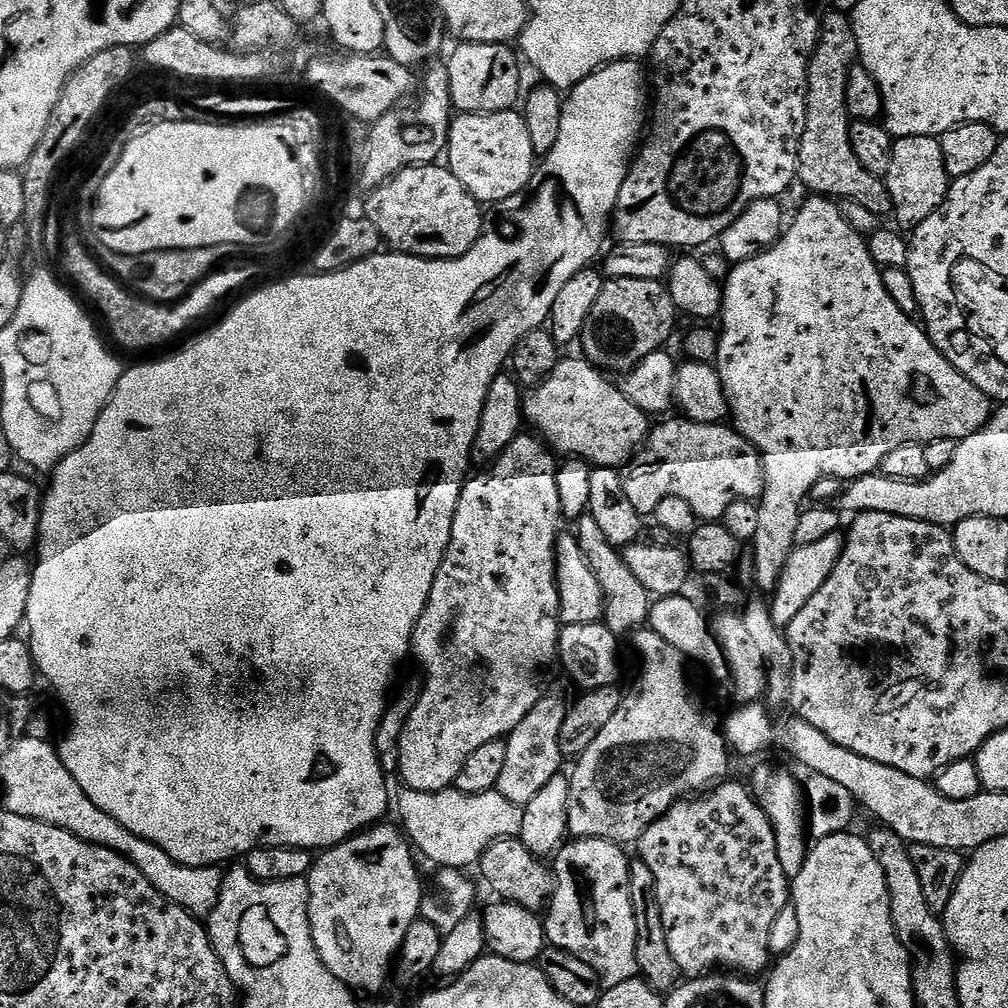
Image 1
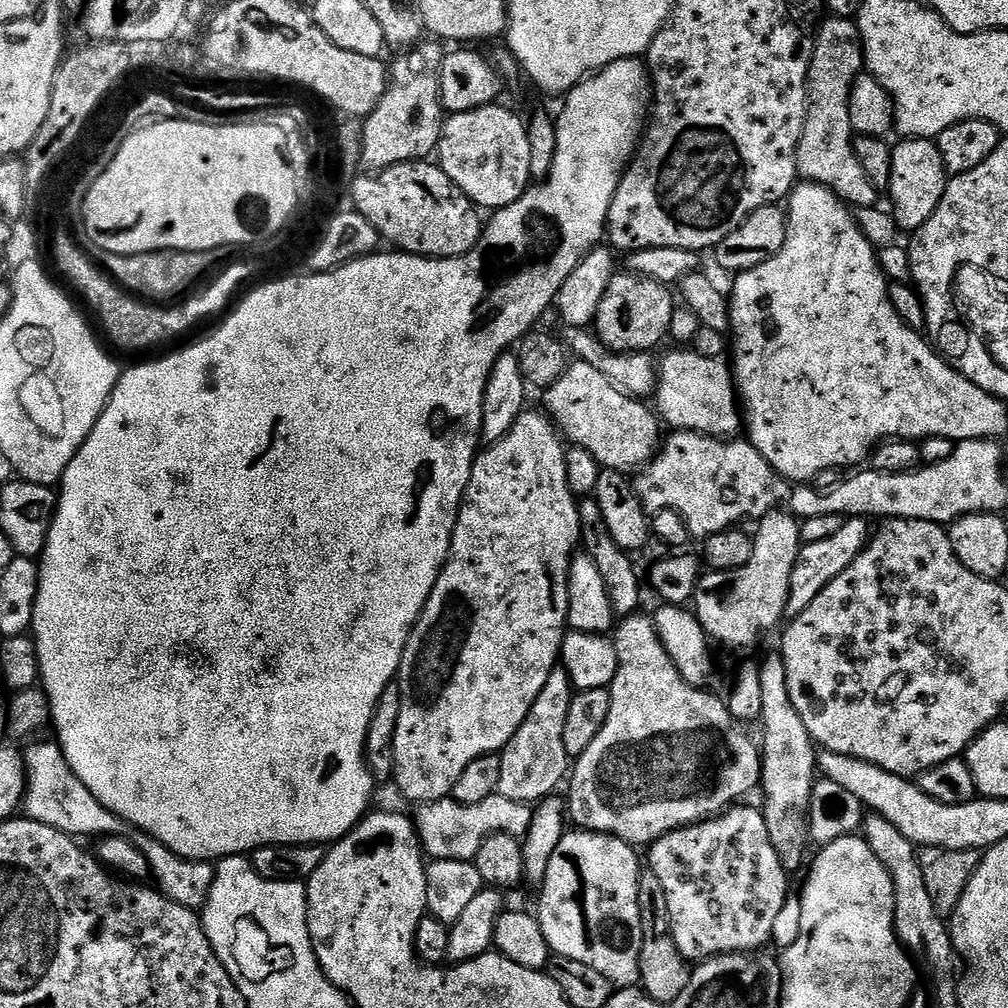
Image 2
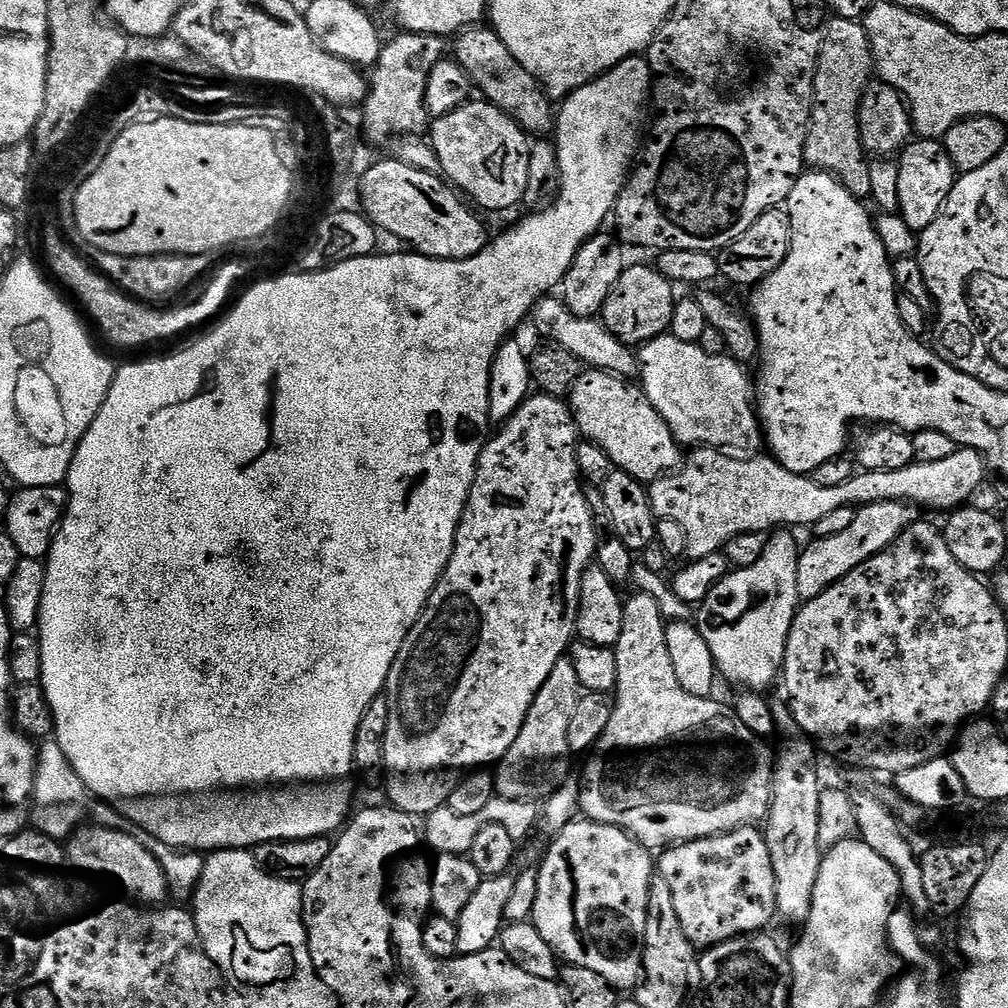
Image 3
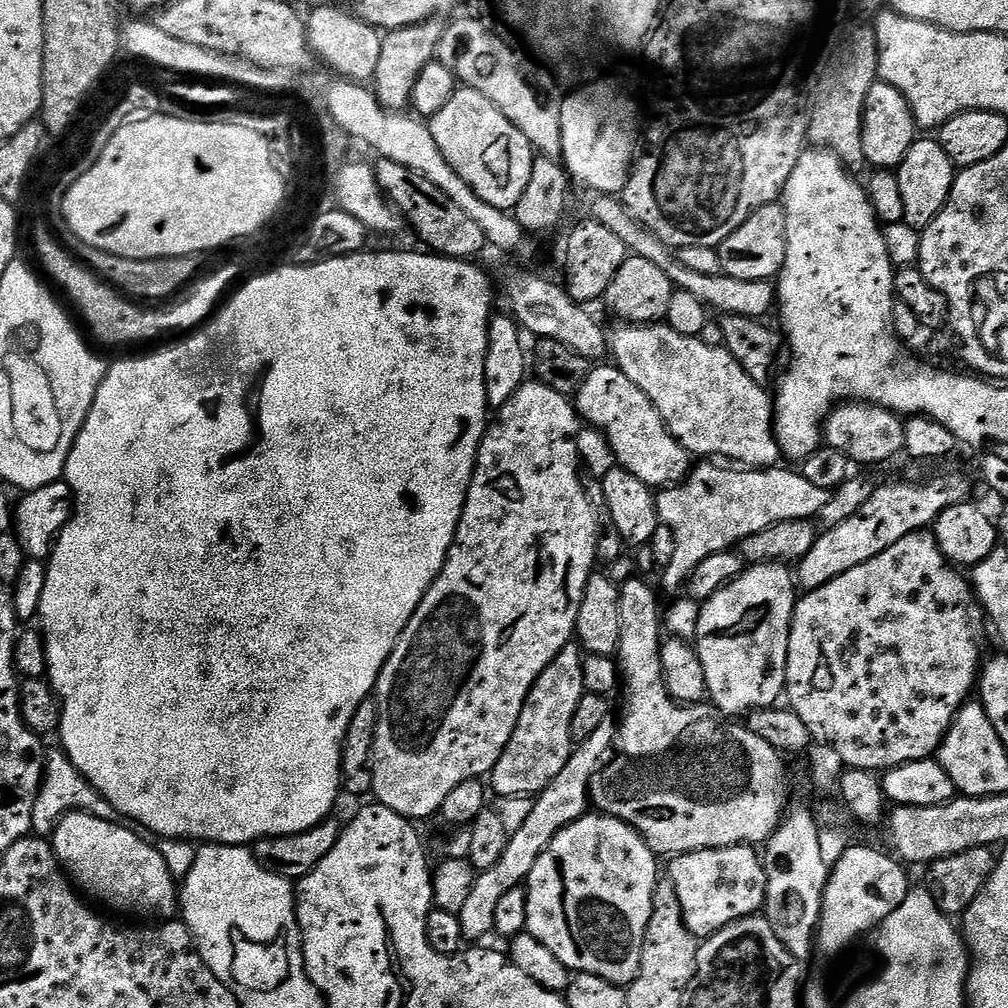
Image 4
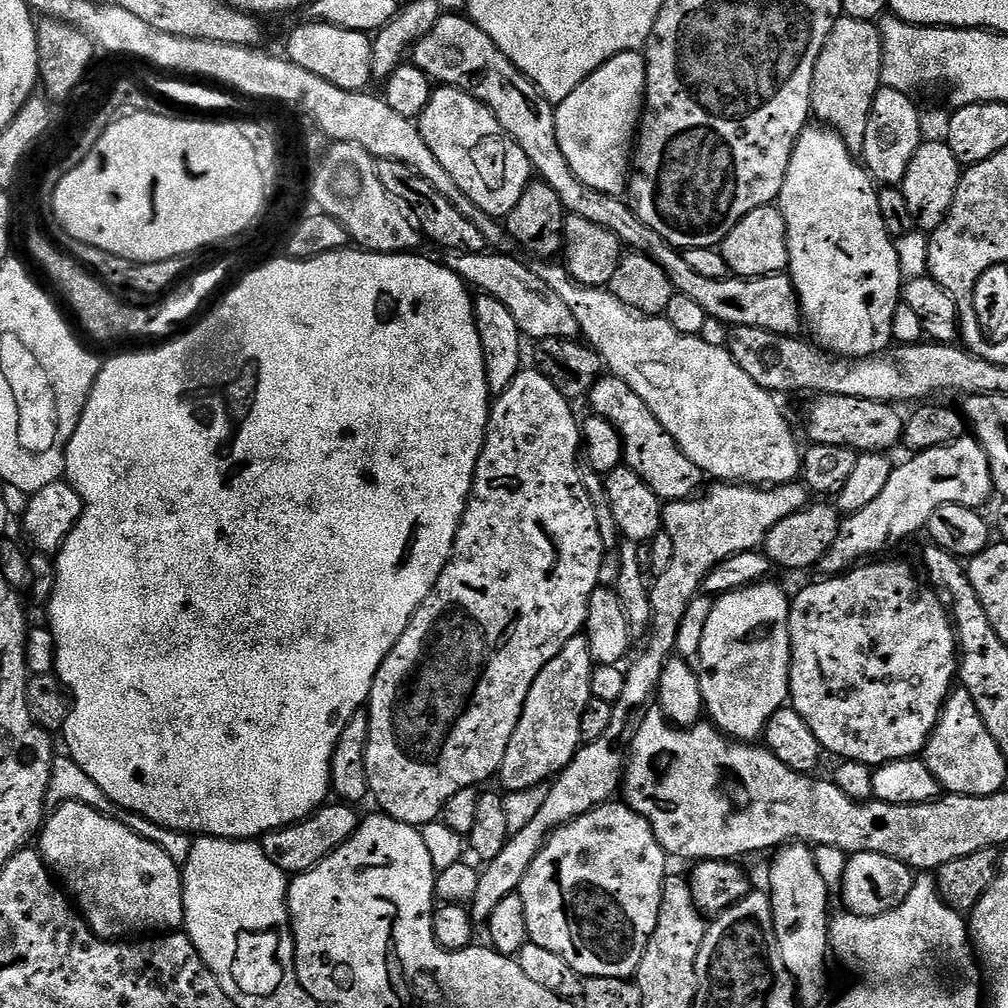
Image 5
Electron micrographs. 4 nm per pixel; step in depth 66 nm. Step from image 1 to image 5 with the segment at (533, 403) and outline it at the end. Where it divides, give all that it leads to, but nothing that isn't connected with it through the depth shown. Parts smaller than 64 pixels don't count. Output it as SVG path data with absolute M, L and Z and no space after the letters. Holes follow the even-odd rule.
M611 374L601 375L600 381L592 387L591 400L591 411L606 418L606 422L610 422L610 426L614 426L614 430L618 430L624 440L626 467L634 470L634 474L638 474L638 478L642 478L646 486L650 486L650 490L658 494L661 502L690 500L701 491L706 480L704 473L698 466L694 466L694 462L690 462L690 458L686 458L686 454L682 454L662 422L654 418L650 406L646 406L646 402L642 402L642 398L638 398L638 394L634 394L634 390L626 386L626 382Z

